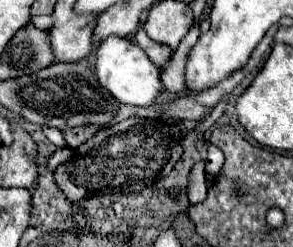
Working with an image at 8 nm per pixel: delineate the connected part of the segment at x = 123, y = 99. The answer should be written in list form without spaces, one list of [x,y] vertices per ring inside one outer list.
[[[109,37],[99,45],[95,59],[95,75],[99,85],[103,85],[103,89],[107,89],[115,97],[115,101],[123,105],[147,107],[153,105],[153,101],[161,95],[159,67],[155,67],[147,59],[147,55],[131,43],[129,37]]]

